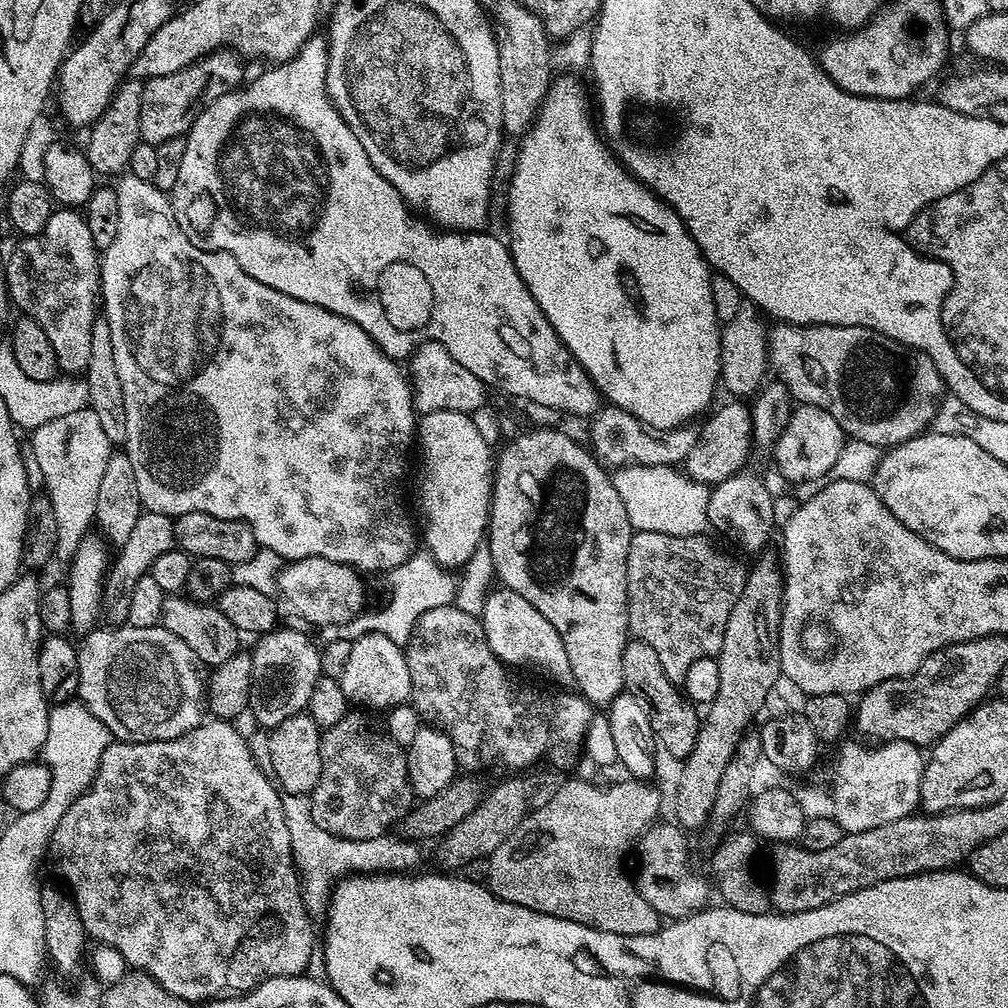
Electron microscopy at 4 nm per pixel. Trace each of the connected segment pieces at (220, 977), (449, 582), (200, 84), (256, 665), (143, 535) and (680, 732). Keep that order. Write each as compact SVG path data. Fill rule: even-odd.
M219 718L209 719L207 722L197 726L194 730L190 730L186 734L182 734L178 738L170 738L162 742L142 742L141 744L127 744L125 740L116 740L108 744L106 750L102 754L102 762L96 771L96 777L92 779L92 785L83 792L74 802L74 806L70 806L70 810L66 810L66 814L62 814L62 822L58 822L58 826L52 835L51 851L56 851L56 860L60 863L60 872L64 875L64 880L68 883L67 891L70 893L72 901L78 906L80 917L84 923L84 931L89 937L93 936L93 941L101 944L109 944L114 946L122 954L122 958L126 958L126 962L136 970L146 972L153 976L163 988L170 990L170 994L174 994L183 1000L191 1000L193 1002L207 1002L209 1000L222 1000L237 994L250 992L257 988L264 980L269 980L271 976L298 976L305 971L310 962L310 958L314 953L312 947L312 920L308 917L310 911L309 905L304 899L301 892L300 878L293 860L290 833L286 826L286 816L283 814L283 802L281 800L282 792L279 787L270 779L269 773L259 768L257 757L252 753L251 743L236 729L235 723Z
M427 550L413 552L409 560L402 562L402 566L392 569L390 579L392 579L392 593L377 612L365 610L345 624L327 625L323 629L323 639L355 641L362 635L377 632L390 638L392 642L404 646L411 640L412 631L416 629L416 623L420 621L422 614L426 614L426 610L446 606L453 603L456 598L457 577L449 569L442 568Z
M205 58L174 74L151 77L145 83L140 111L140 138L145 144L170 142L179 136L187 137L198 112L192 109L200 100L200 95L208 88L208 83L216 76L216 68L211 59Z
M277 626L271 632L265 632L259 637L256 650L251 651L252 657L252 698L250 701L250 716L257 720L259 727L271 730L285 722L292 715L303 713L308 707L310 696L314 694L314 686L322 679L320 668L321 649L304 632L296 628Z
M141 511L138 522L134 522L134 531L130 538L119 547L120 557L115 557L114 565L107 573L104 581L103 615L109 623L121 625L128 617L130 610L130 594L134 594L134 582L138 578L149 575L152 563L162 554L173 551L177 547L176 526L173 517L157 512Z
M635 638L629 639L622 654L622 678L624 691L634 694L634 698L642 702L659 747L663 751L665 748L670 755L677 758L688 756L690 750L694 750L694 742L700 733L701 717L696 717L697 709L686 699L677 681L666 678L666 670L662 670L662 662L658 662L658 654L654 654L654 649L646 642Z

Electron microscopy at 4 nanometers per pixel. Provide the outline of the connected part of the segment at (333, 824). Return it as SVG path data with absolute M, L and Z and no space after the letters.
M349 710L347 714L342 718L342 722L338 722L334 726L323 729L320 738L321 748L321 760L322 760L322 772L320 781L317 782L317 786L310 793L313 806L314 821L318 822L322 826L323 830L329 832L332 836L337 836L342 839L370 839L378 838L379 836L389 835L394 829L404 820L405 816L414 807L414 793L412 790L412 783L408 780L408 758L405 749L398 746L398 742L394 742L394 738L383 727L380 728L371 720L368 716L363 716L363 711Z

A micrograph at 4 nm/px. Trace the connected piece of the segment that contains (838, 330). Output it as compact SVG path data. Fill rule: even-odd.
M777 323L776 329L772 328L768 333L768 359L770 361L771 371L776 371L776 376L781 385L788 389L793 401L800 404L813 404L822 410L826 410L826 414L830 414L844 427L845 433L851 439L861 440L862 442L870 442L874 446L878 446L884 450L889 447L890 441L884 435L887 434L888 428L893 428L892 441L893 445L901 444L909 440L908 432L903 432L904 424L924 424L931 425L932 419L936 417L936 409L940 406L940 401L946 392L944 380L938 374L938 370L934 366L934 362L926 353L918 348L911 348L902 342L898 342L894 338L890 338L886 334L876 332L872 328L863 328L862 326L834 326L833 324L782 324Z

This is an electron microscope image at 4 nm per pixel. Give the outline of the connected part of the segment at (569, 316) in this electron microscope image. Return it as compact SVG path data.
M560 78L553 79L552 85L548 87L548 93L546 98L542 102L540 107L540 113L536 116L536 121L532 123L530 131L519 141L520 153L516 156L516 169L512 172L512 181L508 184L508 232L509 236L506 236L507 243L512 250L512 257L514 258L514 266L518 270L518 274L522 278L522 282L526 282L528 287L528 295L534 298L534 302L542 310L544 319L550 322L550 326L554 326L554 330L560 335L560 341L570 349L575 355L576 361L582 365L588 376L592 379L592 383L596 385L601 397L611 407L621 408L629 412L635 420L639 420L641 424L647 426L652 430L667 430L670 428L678 428L689 423L688 420L695 412L700 412L708 403L712 400L712 395L715 394L716 388L721 383L720 374L720 332L722 323L719 318L716 317L714 310L714 299L711 294L711 278L713 273L708 267L708 262L705 260L704 255L701 254L700 248L694 242L694 238L686 230L686 226L680 220L679 214L671 208L670 205L664 203L659 196L656 195L652 189L647 188L645 184L641 184L639 180L636 180L629 174L628 169L624 167L616 158L616 153L608 147L605 137L598 131L597 125L594 123L594 116L588 113L588 100L590 104L590 96L584 93L584 88L576 80L560 80Z

